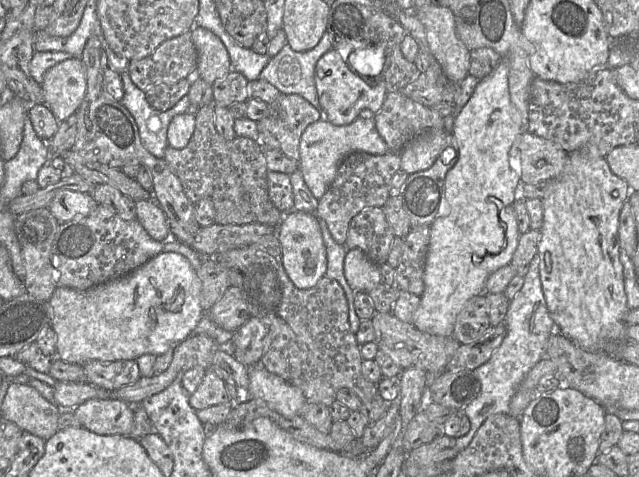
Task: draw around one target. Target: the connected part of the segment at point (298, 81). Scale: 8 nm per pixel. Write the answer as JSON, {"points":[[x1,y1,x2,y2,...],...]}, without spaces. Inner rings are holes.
{"points":[[325,32,320,42,306,52,296,52,287,43,271,58,259,79,269,82,281,94,296,94,307,100,319,112,323,111,315,86,315,67,318,60,332,49,330,34]]}

